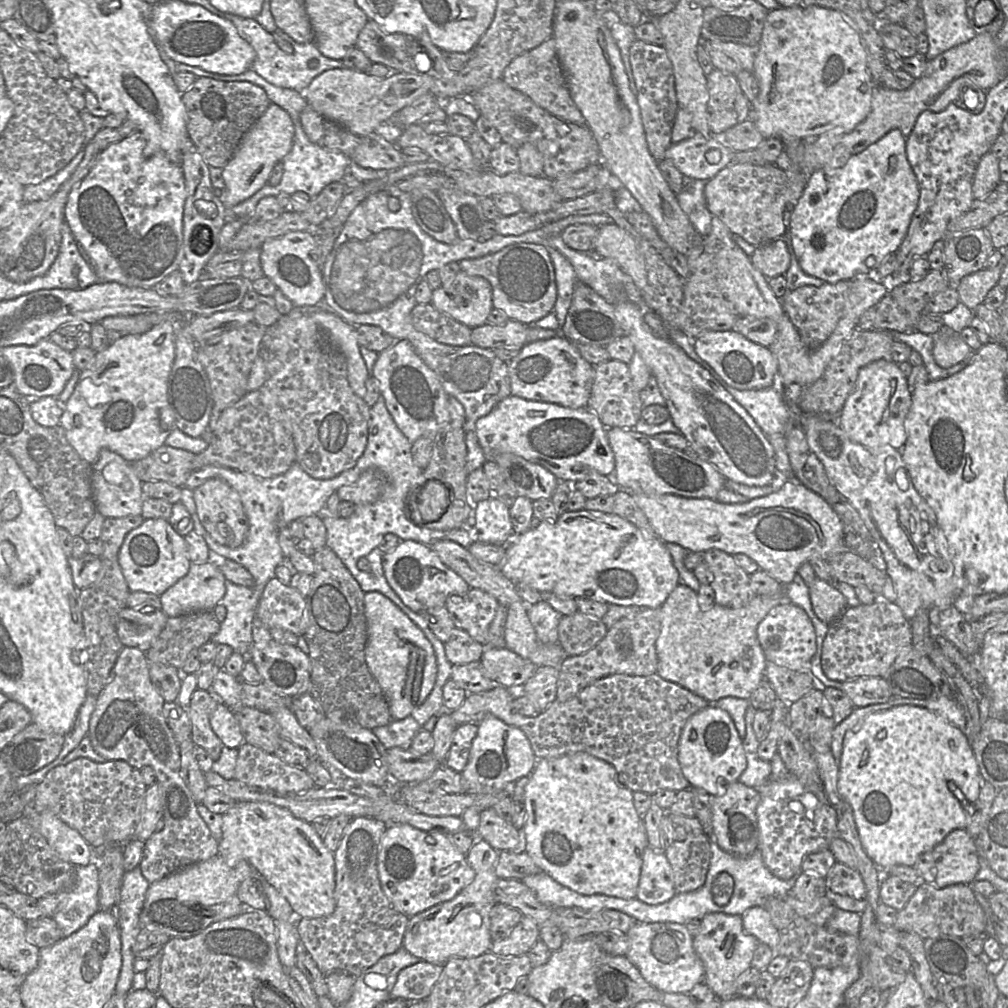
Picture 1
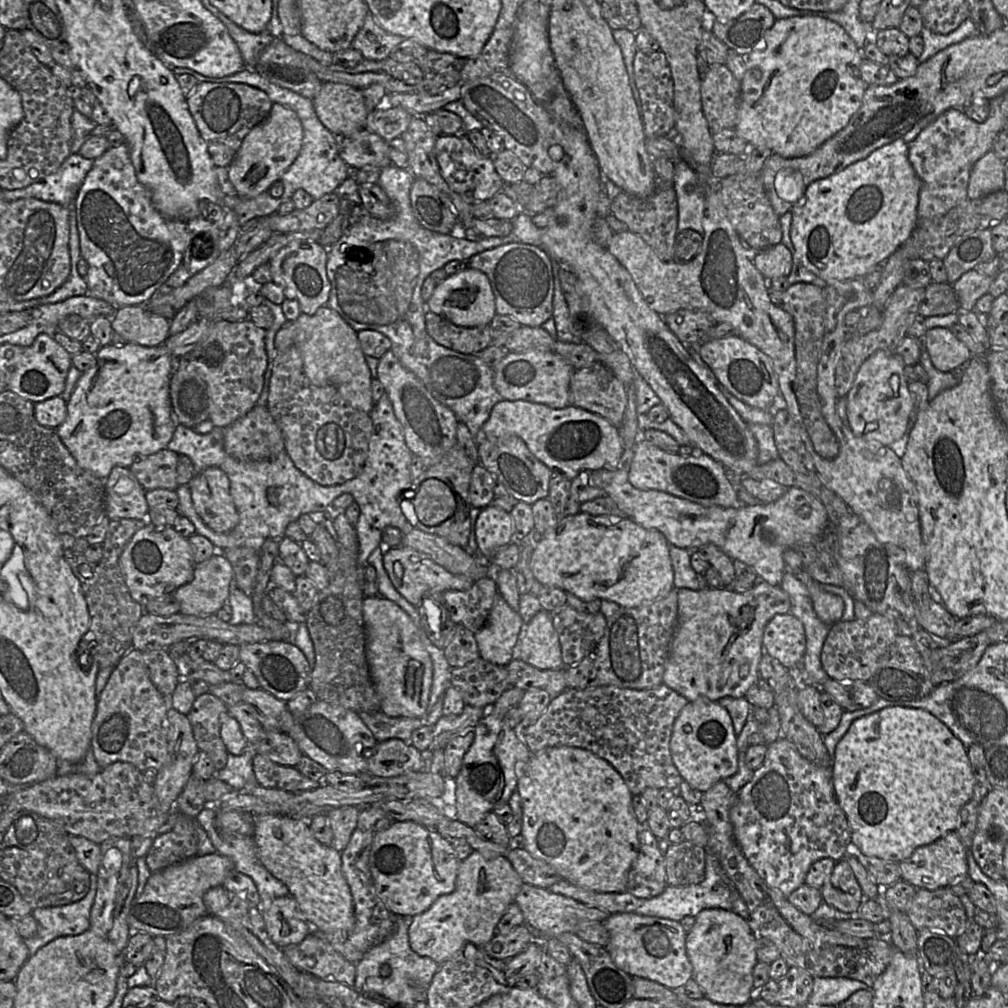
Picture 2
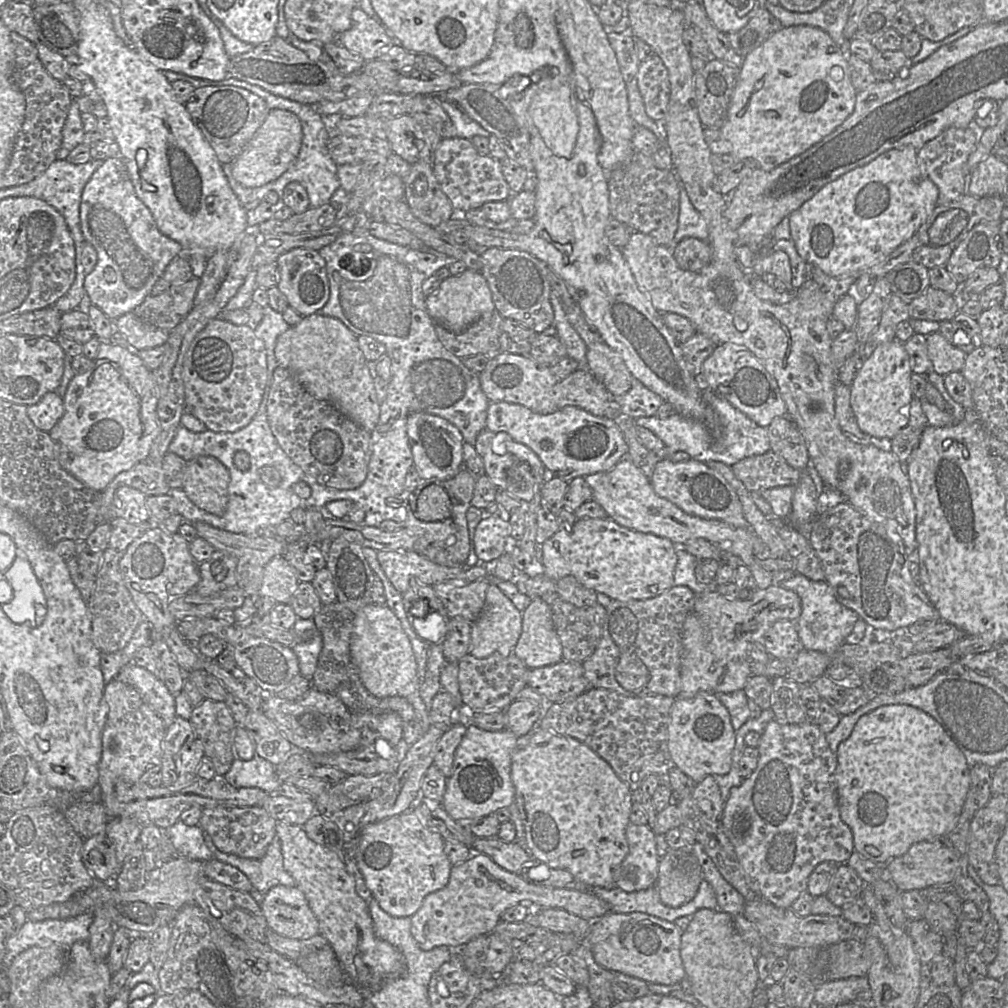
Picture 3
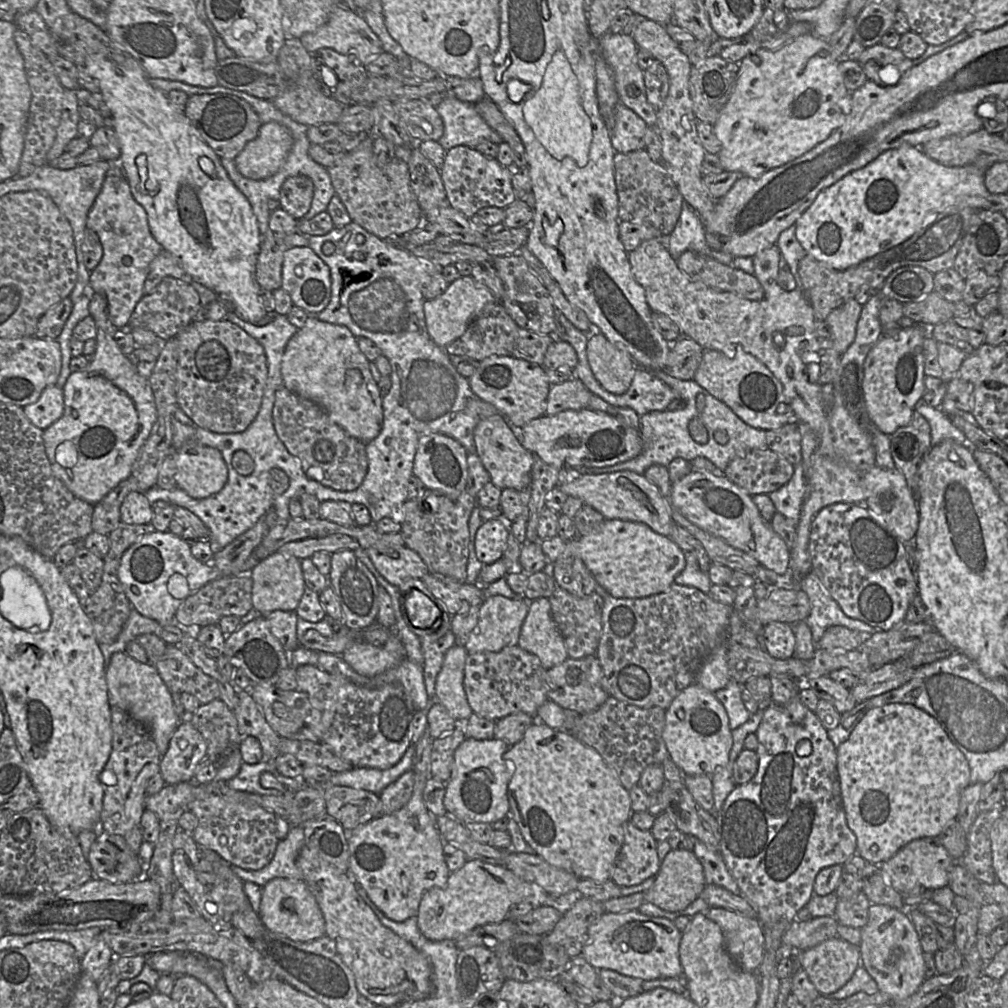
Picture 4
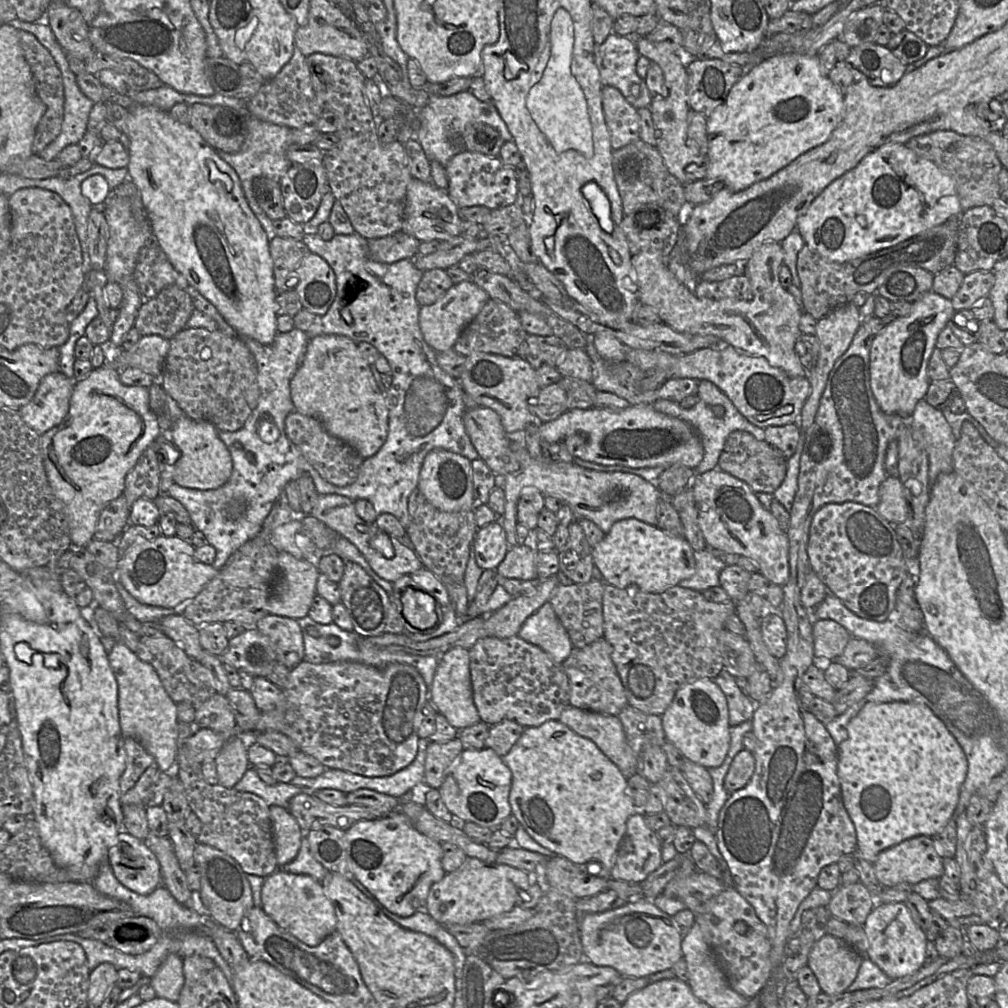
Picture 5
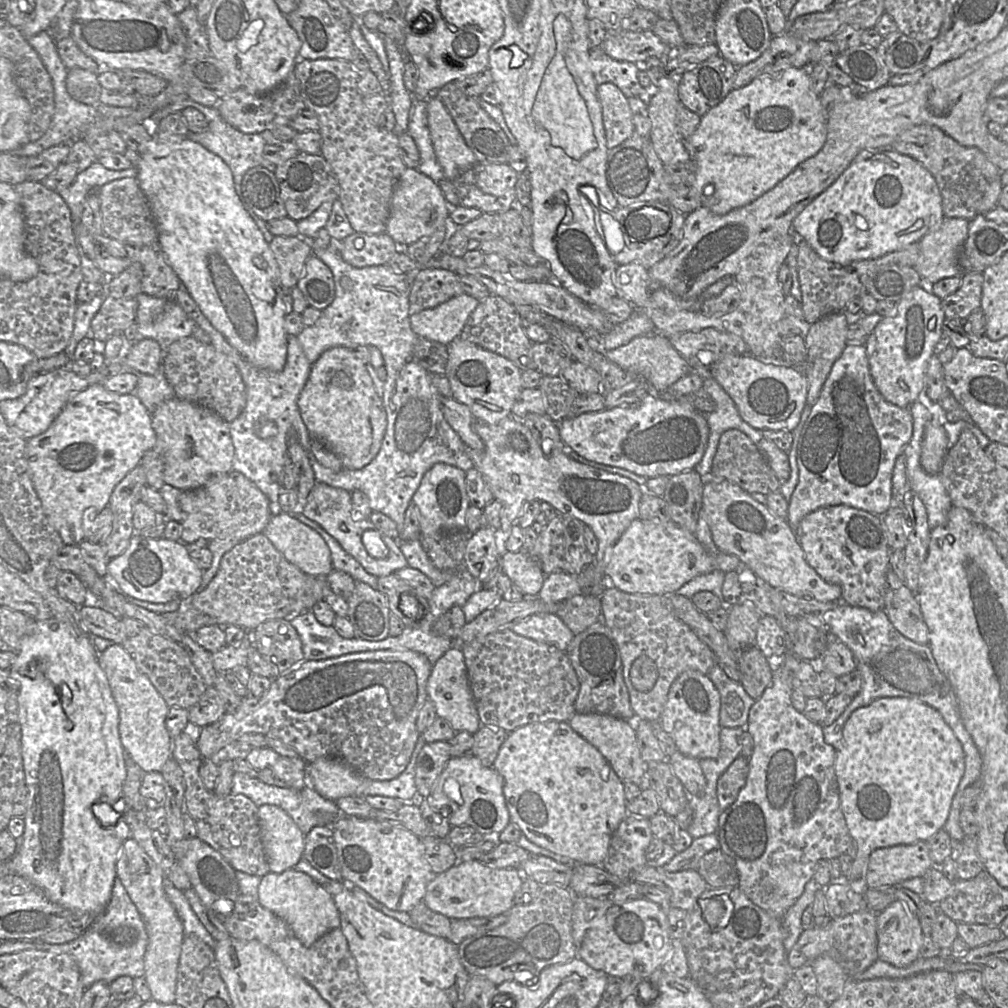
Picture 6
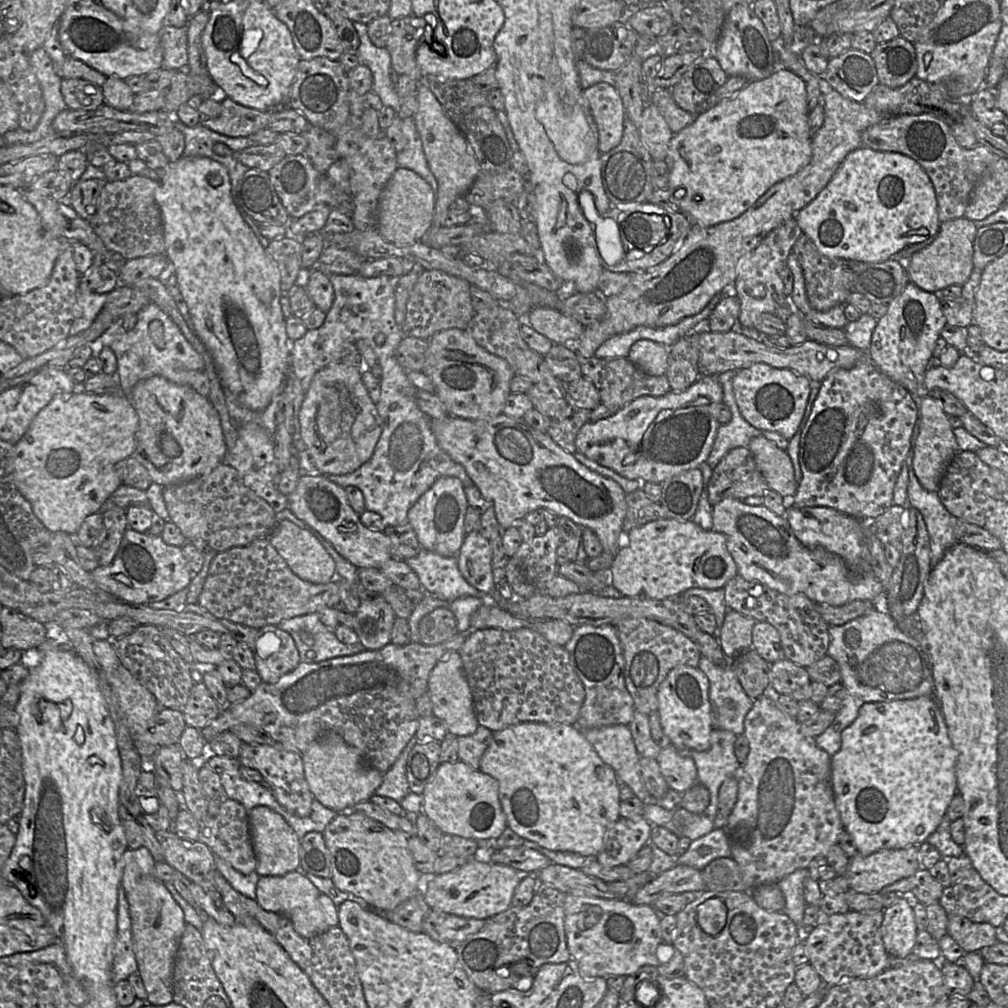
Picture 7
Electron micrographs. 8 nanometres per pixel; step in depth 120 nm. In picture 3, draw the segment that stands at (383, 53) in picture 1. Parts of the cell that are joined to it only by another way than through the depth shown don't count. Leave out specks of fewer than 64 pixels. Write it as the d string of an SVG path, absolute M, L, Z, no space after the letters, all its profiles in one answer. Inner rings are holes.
M361 8L353 9L351 20L351 27L333 43L340 43L348 50L357 52L365 61L376 59L394 44L393 36L386 27Z

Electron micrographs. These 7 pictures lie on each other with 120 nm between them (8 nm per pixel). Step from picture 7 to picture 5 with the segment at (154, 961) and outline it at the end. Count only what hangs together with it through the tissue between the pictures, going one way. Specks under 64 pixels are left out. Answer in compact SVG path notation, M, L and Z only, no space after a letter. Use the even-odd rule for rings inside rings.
M127 831L118 833L116 844L108 851L107 861L119 882L138 894L148 895L162 884L156 856L144 841ZM169 954L151 977L150 985L155 990L156 997L176 1002L183 984L183 958Z

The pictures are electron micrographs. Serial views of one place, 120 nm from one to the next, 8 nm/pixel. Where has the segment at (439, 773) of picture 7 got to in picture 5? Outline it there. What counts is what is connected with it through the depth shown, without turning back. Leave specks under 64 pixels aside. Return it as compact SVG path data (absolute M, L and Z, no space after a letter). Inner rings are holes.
M463 750L458 759L445 770L445 779L439 789L449 812L465 822L472 822L492 830L512 815L509 794L512 774L494 750Z

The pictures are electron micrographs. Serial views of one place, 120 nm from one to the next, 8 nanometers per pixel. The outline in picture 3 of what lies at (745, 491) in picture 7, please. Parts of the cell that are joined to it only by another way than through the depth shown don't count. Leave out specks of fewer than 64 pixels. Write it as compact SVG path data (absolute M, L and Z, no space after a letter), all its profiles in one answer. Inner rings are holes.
M773 451L744 458L731 469L749 492L762 491L779 486L796 486L802 471L791 467Z

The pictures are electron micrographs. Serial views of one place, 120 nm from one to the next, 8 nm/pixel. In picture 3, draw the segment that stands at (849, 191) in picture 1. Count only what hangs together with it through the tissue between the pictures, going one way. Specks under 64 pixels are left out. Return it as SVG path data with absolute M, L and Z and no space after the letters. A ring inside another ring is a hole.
M904 146L880 154L868 164L827 183L790 214L791 236L799 255L808 265L815 265L830 276L861 274L913 236L938 205L939 193L938 187L922 171L917 150Z

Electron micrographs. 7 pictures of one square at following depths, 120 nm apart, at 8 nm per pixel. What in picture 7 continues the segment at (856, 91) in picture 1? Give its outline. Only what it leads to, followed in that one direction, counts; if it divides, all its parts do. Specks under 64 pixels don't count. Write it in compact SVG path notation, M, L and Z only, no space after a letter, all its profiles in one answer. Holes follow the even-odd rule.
M786 68L778 70L768 78L747 83L737 94L734 94L728 99L724 99L714 107L696 115L692 124L673 136L668 148L668 154L664 159L669 168L668 188L673 189L675 192L679 188L685 189L685 196L676 199L680 199L680 212L686 216L691 225L698 224L703 227L709 227L737 218L750 208L775 183L794 175L808 165L812 159L812 134L808 122L809 109L806 85L807 83L792 71Z

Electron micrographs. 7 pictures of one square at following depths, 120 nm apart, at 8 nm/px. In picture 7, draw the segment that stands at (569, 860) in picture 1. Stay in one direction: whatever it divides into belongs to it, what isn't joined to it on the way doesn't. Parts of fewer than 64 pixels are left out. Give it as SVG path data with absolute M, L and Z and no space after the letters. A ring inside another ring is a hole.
M523 722L493 732L493 739L480 760L480 771L498 782L498 797L507 825L520 837L551 851L596 858L608 829L620 819L620 781L577 726Z

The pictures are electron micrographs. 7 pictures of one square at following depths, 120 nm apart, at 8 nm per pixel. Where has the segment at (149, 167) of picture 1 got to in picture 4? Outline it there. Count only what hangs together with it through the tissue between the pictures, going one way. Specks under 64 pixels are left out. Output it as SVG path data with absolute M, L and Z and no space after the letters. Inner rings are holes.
M113 163L107 171L101 190L90 209L86 227L94 231L101 242L103 256L97 267L91 271L89 284L84 290L90 300L93 294L101 294L107 300L108 317L116 329L128 329L131 315L138 302L145 295L144 284L152 260L163 250L160 243L151 234L145 209L134 199L130 185L118 163Z

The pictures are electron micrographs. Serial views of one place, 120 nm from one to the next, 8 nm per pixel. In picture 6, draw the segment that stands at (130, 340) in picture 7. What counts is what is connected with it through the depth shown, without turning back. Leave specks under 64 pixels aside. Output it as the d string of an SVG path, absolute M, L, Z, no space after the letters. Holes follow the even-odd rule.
M142 292L135 296L135 298L138 302L135 318L138 328L137 335L133 342L125 343L134 343L142 339L153 339L160 345L163 352L163 358L166 355L169 346L173 342L184 337L194 337L200 342L211 343L209 335L204 332L194 320L188 317L174 299L156 298ZM162 366L153 375L136 373L138 382L133 393L140 399L151 415L160 404L175 397L174 390L168 383Z

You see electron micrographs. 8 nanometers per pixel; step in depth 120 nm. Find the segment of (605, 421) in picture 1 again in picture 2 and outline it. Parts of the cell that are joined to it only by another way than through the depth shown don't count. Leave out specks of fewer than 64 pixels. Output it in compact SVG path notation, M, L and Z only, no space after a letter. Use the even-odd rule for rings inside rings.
M593 364L576 370L570 387L570 404L597 414L612 425L622 425L627 405L625 386L604 364Z

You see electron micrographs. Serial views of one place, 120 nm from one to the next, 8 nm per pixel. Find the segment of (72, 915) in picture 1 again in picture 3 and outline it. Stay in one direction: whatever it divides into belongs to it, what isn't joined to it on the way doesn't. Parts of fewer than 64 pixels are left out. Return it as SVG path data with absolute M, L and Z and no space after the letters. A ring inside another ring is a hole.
M89 911L64 920L47 919L33 922L27 919L16 934L5 940L4 966L8 968L14 958L33 946L45 947L56 943L69 951L75 942L88 942L92 920L93 912Z

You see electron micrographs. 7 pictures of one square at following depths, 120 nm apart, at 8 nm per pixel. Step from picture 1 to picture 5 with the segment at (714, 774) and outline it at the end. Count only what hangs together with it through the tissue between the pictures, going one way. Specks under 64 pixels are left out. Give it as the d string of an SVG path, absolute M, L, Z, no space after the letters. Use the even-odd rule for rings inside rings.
M700 678L681 686L661 717L666 739L685 759L704 768L722 765L730 747L731 726L726 697L714 679Z

